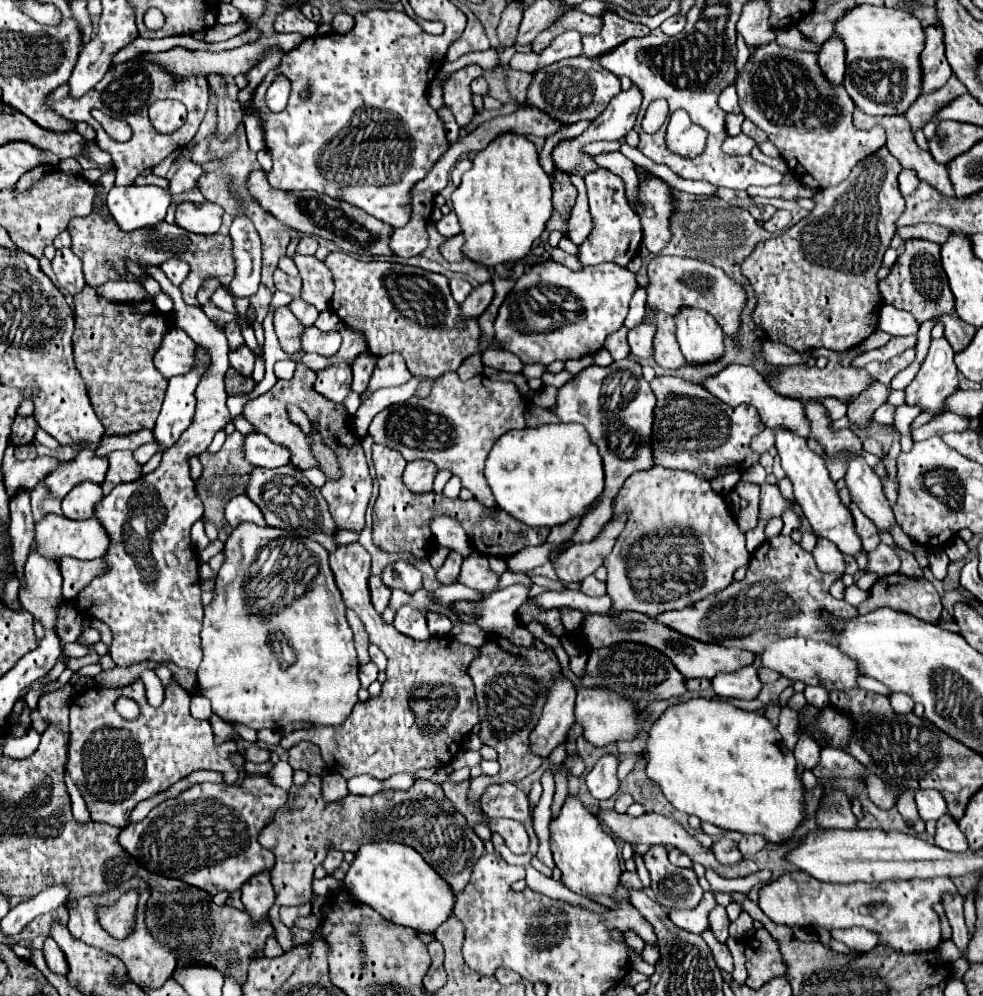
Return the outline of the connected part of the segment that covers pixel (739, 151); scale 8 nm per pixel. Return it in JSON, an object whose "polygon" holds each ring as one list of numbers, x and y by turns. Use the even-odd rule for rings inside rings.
{"polygon":[[743,133,737,137,727,137,723,143,723,151,727,155,749,155,753,147,755,147,755,141,751,141,751,137]]}

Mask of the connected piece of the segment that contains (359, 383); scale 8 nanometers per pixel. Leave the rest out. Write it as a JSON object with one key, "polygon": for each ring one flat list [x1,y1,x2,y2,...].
{"polygon":[[361,353,355,359,355,363,353,363,353,385,351,385,351,389,355,393,363,393,367,389,371,373,375,369,375,361,377,361,377,357,371,353]]}

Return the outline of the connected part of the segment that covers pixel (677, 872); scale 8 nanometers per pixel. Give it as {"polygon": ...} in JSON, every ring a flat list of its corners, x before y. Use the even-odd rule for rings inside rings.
{"polygon":[[655,845,645,853,645,867,651,873,651,889,659,905,675,909,677,903,679,909,695,909,703,899,695,871,671,865,663,845]]}

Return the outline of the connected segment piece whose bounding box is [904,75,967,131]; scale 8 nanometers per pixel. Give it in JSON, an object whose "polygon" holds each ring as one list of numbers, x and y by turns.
{"polygon":[[951,75,951,79,947,81,947,85,943,85,937,91,931,91,927,95,921,95,905,113,905,119,909,121,912,131,916,131,919,127,923,127,943,105,947,105,949,101,953,101,959,95,965,95,967,89,965,85]]}

